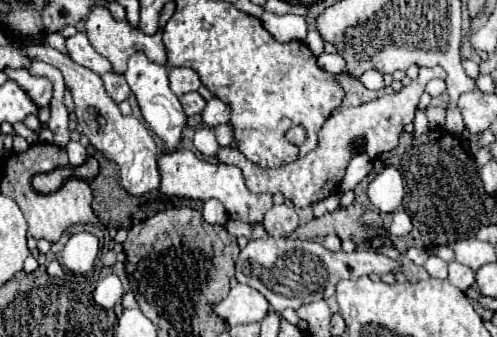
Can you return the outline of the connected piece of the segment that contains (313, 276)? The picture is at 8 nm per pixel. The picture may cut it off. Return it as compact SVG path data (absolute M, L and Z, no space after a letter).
M261 237L251 239L245 249L241 249L235 261L235 277L239 283L245 283L257 289L277 313L283 313L287 307L299 309L301 305L327 299L335 295L339 279L359 279L371 273L395 271L397 263L385 255L357 249L353 253L329 251L319 241L291 239L291 237Z

